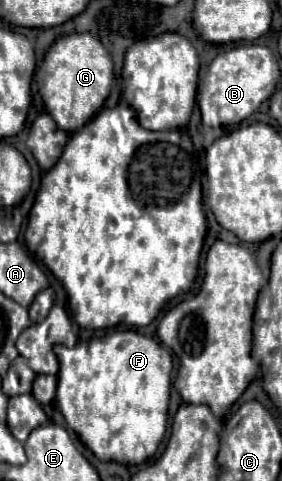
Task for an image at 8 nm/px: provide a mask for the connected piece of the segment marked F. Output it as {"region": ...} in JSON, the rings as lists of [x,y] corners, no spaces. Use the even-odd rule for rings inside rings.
{"region":[[[114,331],[104,337],[92,337],[88,341],[80,341],[72,349],[54,345],[54,353],[60,361],[56,403],[68,427],[80,435],[80,441],[92,449],[96,459],[142,465],[148,457],[152,457],[166,433],[170,377],[174,367],[172,355],[158,341],[136,331]]]}

